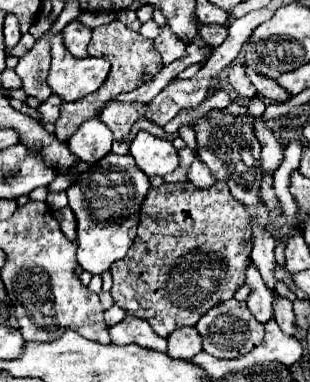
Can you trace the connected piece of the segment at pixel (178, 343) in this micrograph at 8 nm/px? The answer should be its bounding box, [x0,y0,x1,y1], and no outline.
[167,328,201,360]

